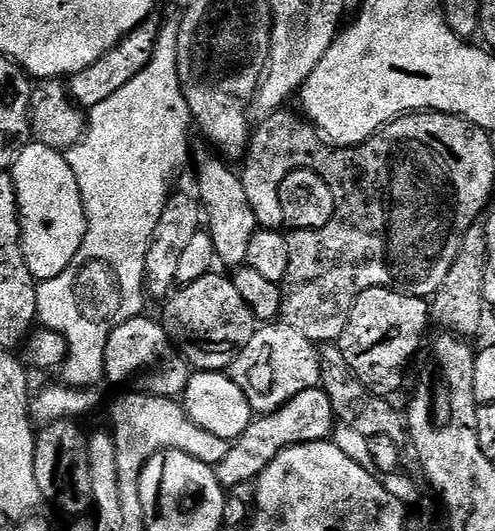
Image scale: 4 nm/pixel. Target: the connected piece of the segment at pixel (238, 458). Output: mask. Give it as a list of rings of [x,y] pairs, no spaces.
[[[320,386],[305,389],[276,412],[261,415],[251,421],[249,428],[231,443],[228,455],[221,464],[215,467],[217,478],[228,490],[248,481],[251,483],[280,452],[300,443],[327,441],[335,428],[334,409],[327,393]]]

